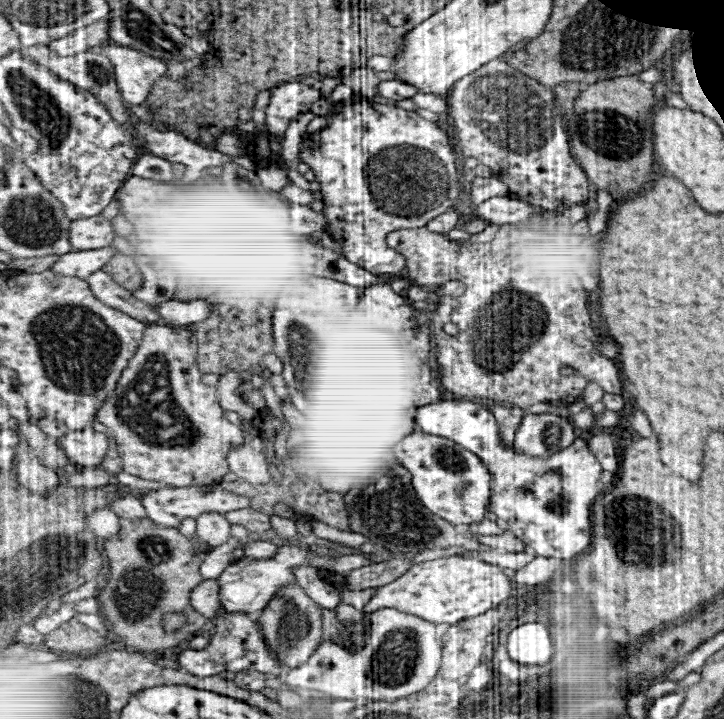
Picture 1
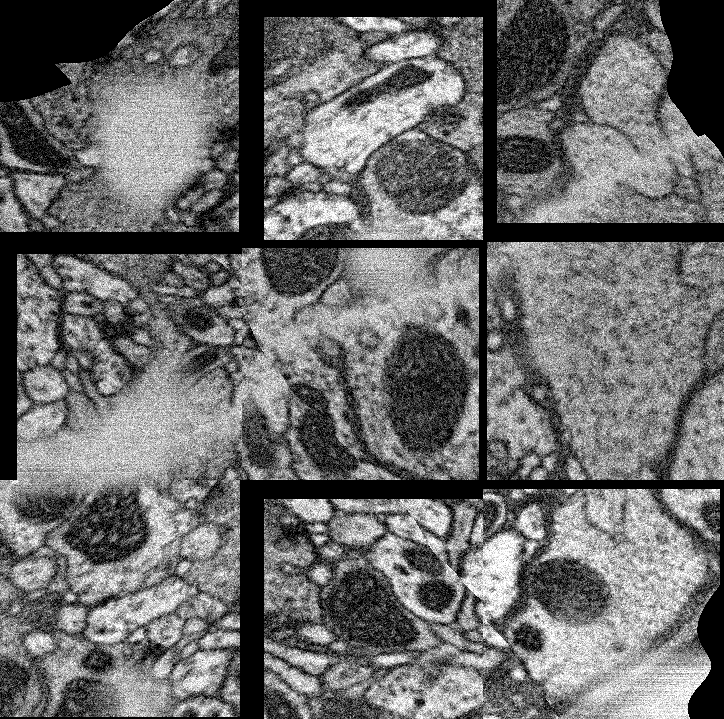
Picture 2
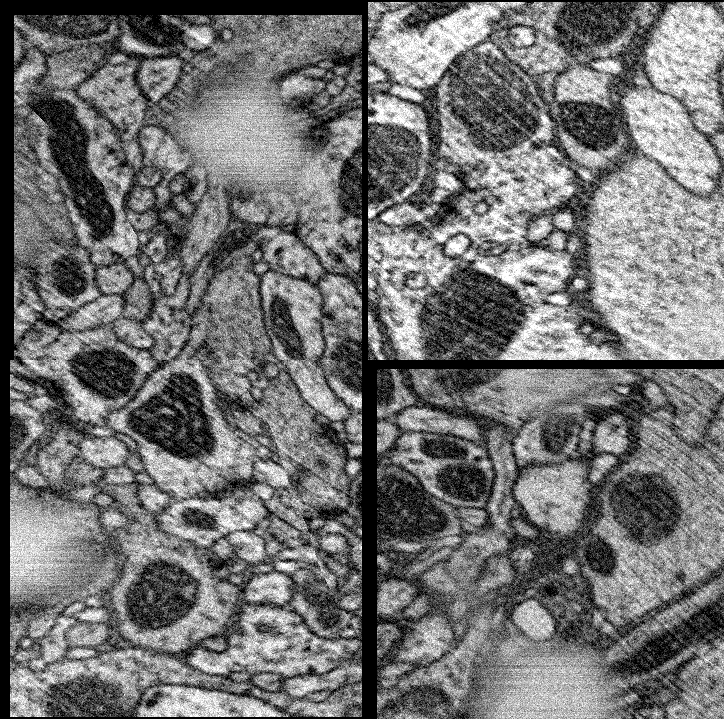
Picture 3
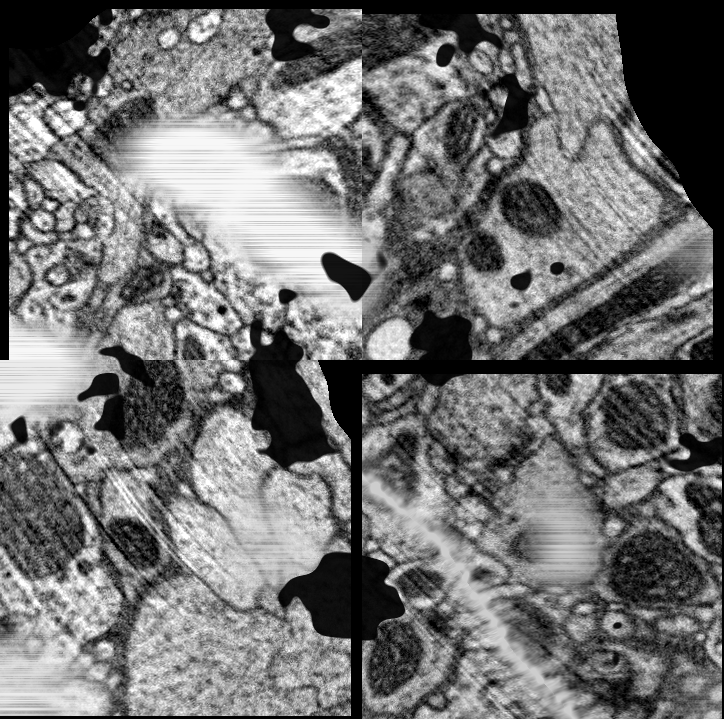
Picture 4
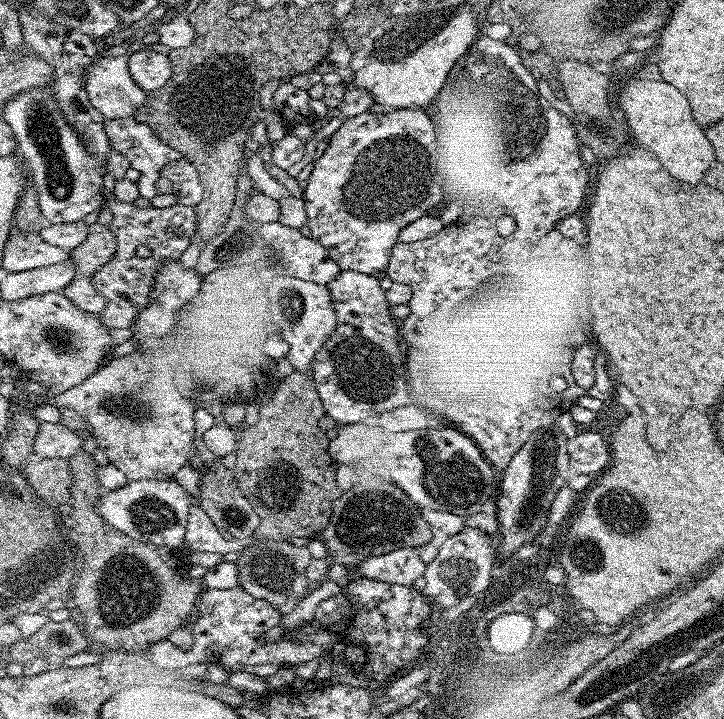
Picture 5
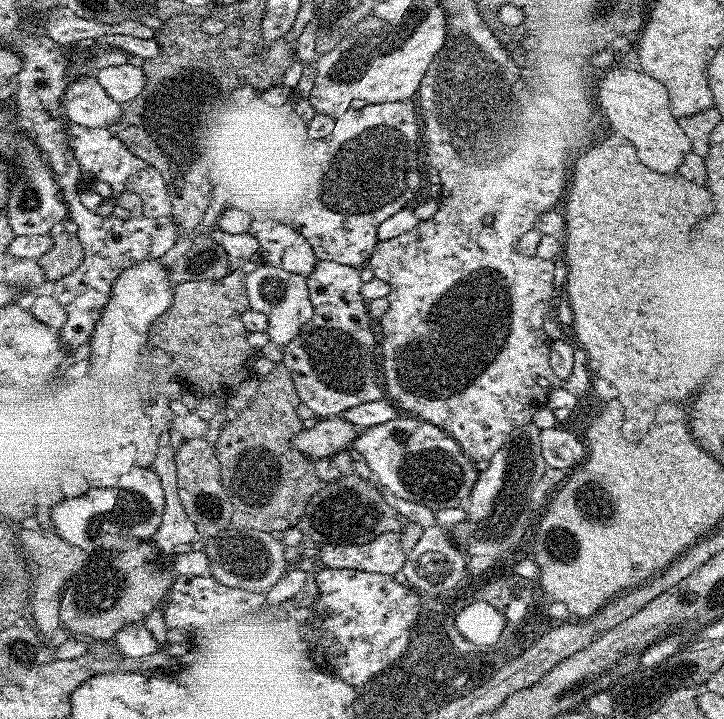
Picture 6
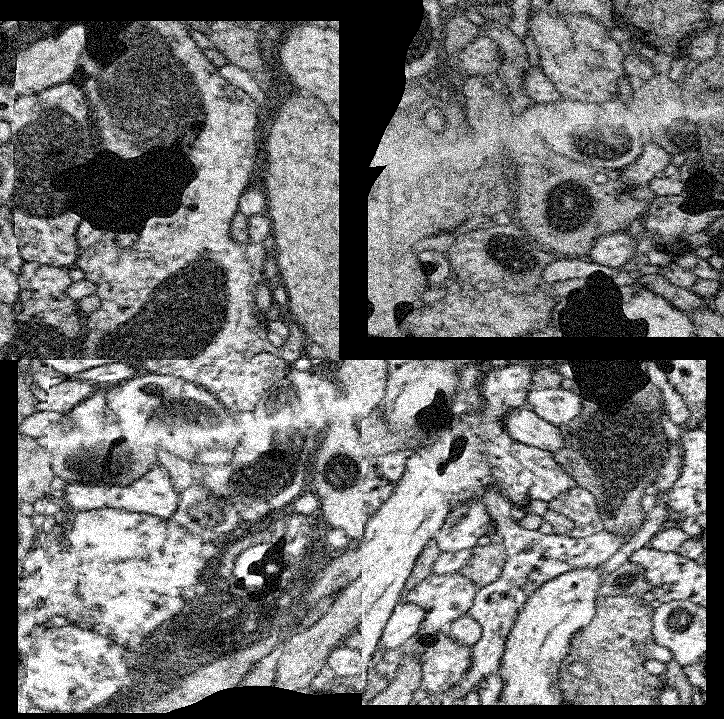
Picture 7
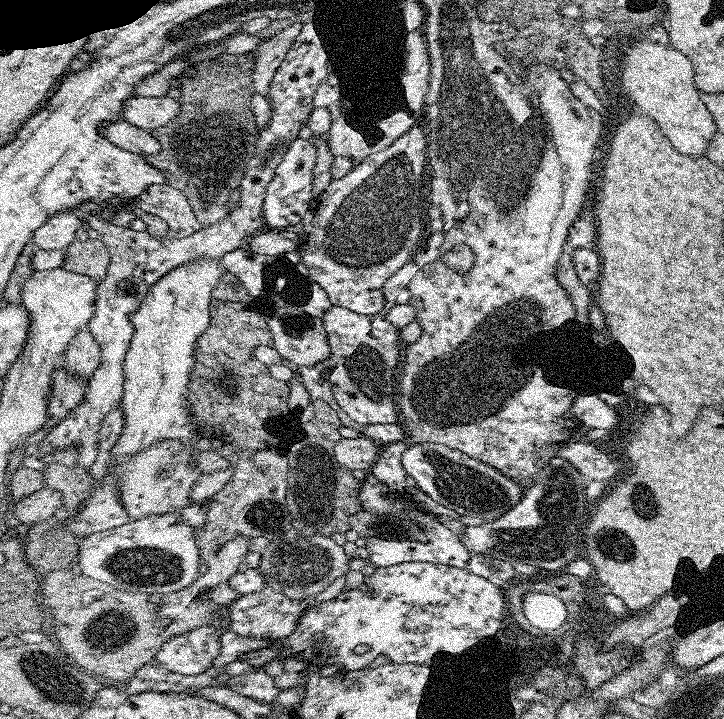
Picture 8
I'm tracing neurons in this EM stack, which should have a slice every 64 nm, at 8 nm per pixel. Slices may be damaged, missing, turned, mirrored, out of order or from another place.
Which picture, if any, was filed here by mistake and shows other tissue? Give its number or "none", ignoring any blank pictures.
none

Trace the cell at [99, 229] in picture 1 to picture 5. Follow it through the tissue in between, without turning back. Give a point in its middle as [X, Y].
[68, 235]

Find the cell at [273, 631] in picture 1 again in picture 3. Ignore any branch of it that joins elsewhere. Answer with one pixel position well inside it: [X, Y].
[330, 611]

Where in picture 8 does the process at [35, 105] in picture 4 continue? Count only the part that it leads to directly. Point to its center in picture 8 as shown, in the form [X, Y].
[123, 134]

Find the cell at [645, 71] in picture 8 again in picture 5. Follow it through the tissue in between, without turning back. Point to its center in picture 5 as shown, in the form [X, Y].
[659, 114]

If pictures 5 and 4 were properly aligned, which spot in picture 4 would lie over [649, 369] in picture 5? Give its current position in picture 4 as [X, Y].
[560, 68]

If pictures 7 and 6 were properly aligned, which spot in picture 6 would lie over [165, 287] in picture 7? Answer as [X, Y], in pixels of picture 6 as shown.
[448, 295]

